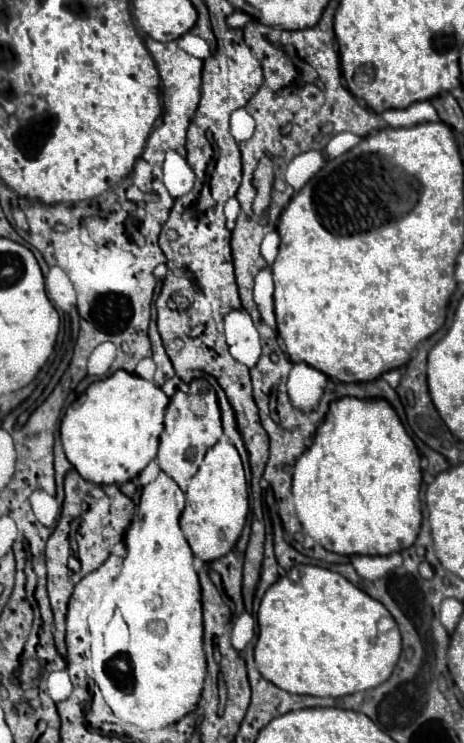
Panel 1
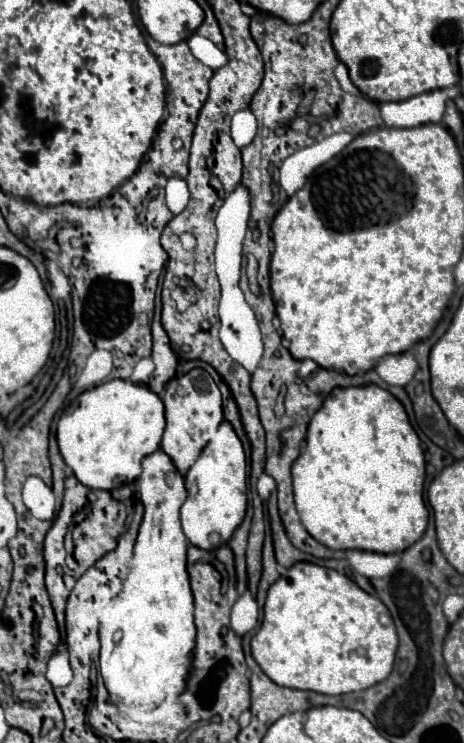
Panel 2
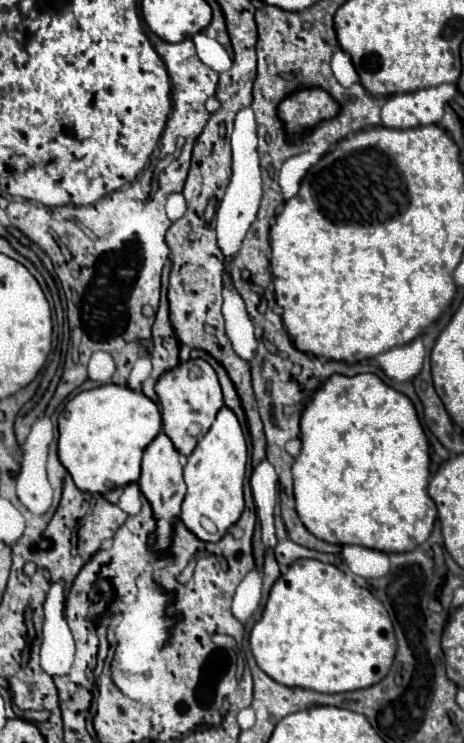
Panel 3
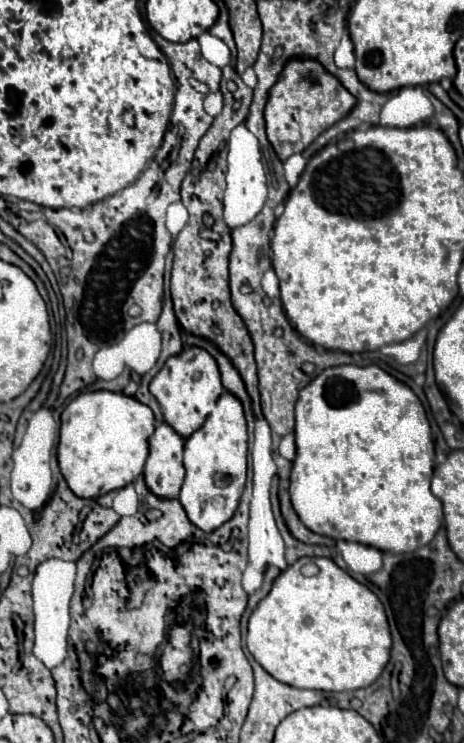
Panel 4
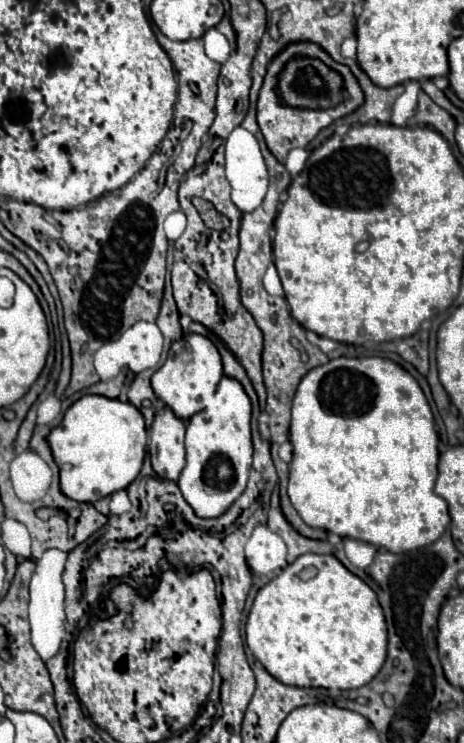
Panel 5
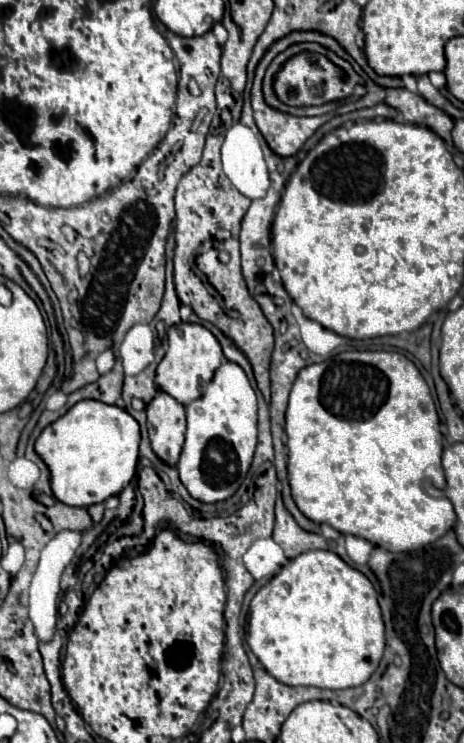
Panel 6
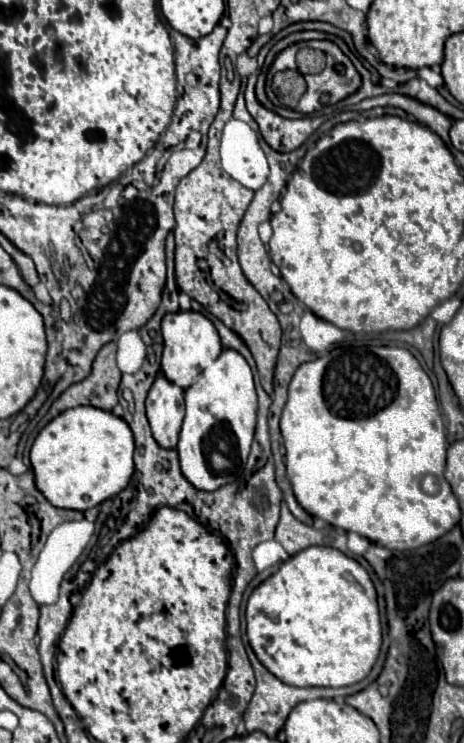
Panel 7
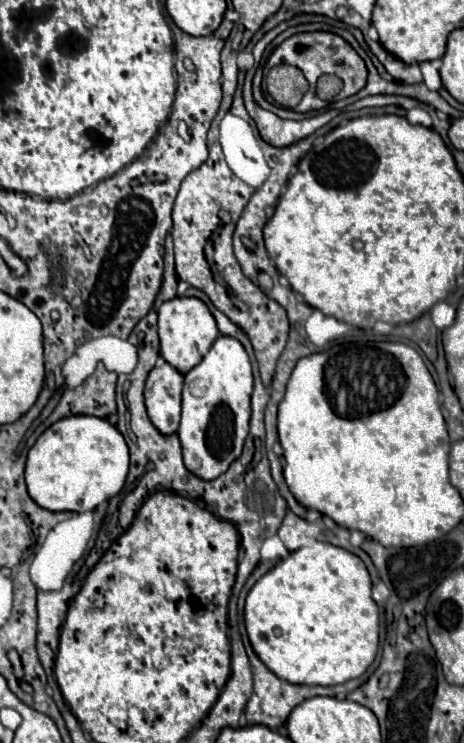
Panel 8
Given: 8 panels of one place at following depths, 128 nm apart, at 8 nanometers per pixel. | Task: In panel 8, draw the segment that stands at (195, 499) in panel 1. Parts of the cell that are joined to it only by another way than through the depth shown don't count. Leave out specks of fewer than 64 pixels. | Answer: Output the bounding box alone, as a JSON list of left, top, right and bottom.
[178,336,252,480]

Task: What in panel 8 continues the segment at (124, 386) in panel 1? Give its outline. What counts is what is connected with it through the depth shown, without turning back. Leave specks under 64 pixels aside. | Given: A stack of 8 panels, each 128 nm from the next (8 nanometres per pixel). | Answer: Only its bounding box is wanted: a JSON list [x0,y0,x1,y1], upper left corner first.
[26,416,128,512]

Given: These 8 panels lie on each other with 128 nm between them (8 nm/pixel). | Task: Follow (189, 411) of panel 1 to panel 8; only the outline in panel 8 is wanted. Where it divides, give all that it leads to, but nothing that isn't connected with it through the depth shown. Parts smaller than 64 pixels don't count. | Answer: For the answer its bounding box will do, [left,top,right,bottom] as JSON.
[158,298,220,374]

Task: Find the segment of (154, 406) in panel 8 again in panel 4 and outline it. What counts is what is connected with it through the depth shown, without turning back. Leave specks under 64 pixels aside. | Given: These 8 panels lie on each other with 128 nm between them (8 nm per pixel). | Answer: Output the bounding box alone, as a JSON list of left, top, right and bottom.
[142,422,184,498]

